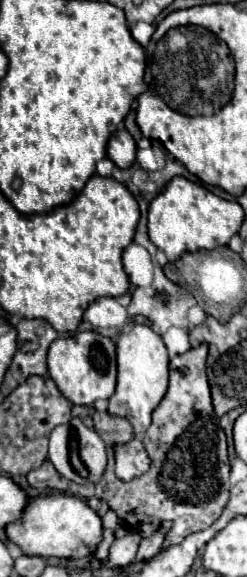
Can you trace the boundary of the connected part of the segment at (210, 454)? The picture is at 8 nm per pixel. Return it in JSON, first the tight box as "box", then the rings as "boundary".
{"box":[28,343,230,547],"boundary":[[[202,343],[184,355],[174,355],[170,359],[170,385],[152,413],[152,425],[146,431],[146,451],[152,459],[152,467],[132,479],[122,481],[114,475],[114,446],[124,444],[131,439],[131,425],[127,419],[112,417],[108,413],[94,413],[94,431],[104,439],[108,453],[108,467],[98,483],[78,485],[64,479],[48,459],[42,467],[28,473],[28,483],[38,491],[58,489],[62,493],[72,493],[82,499],[100,497],[108,503],[118,517],[128,523],[128,527],[138,527],[140,523],[160,523],[162,519],[172,519],[174,527],[168,533],[164,547],[180,543],[186,535],[210,527],[222,513],[228,503],[230,491],[230,465],[228,465],[228,445],[226,435],[218,423],[218,417],[212,409],[210,387],[206,379],[206,355],[208,345]]]}

